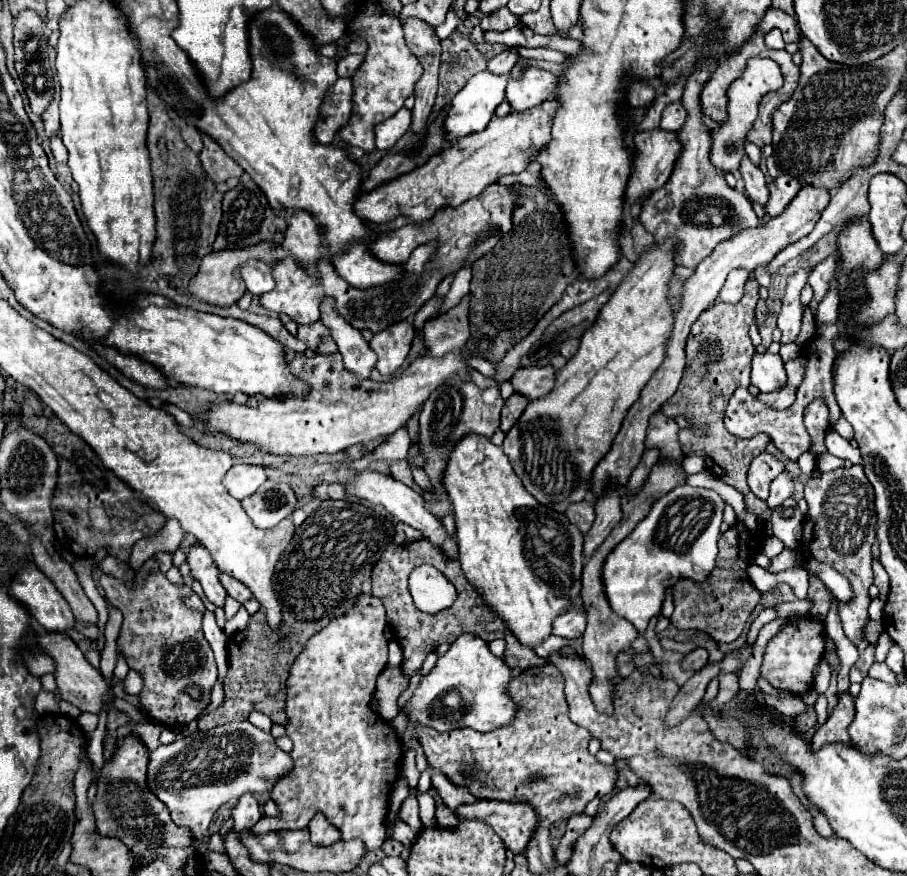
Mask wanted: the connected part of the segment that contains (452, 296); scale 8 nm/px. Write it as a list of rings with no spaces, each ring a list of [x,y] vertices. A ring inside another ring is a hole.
[[[464,264],[456,272],[456,278],[454,278],[454,282],[452,282],[452,286],[450,286],[448,294],[446,294],[446,300],[444,300],[442,308],[440,308],[440,312],[446,312],[446,310],[454,308],[460,302],[460,298],[470,290],[470,274],[472,274],[472,266],[470,264]]]

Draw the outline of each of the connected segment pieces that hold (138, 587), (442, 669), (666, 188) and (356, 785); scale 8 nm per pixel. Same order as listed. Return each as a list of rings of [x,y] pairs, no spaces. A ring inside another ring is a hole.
[[[108,574],[100,578],[100,584],[104,592],[108,592],[108,602],[124,616],[118,646],[128,666],[144,678],[140,692],[144,710],[164,726],[186,726],[210,704],[210,692],[218,678],[214,652],[202,634],[202,612],[190,610],[180,602],[180,598],[190,592],[188,586],[178,588],[170,584],[164,574],[148,578],[136,576],[132,590]],[[190,686],[200,688],[200,700],[192,700],[186,692]]]
[[[462,634],[450,650],[438,658],[436,666],[430,670],[428,676],[420,680],[418,690],[410,698],[410,702],[404,706],[404,710],[410,714],[410,728],[404,734],[404,742],[410,748],[410,736],[416,736],[414,722],[422,722],[424,726],[436,728],[440,732],[452,730],[452,728],[474,728],[478,732],[490,732],[494,728],[512,724],[516,720],[516,714],[520,712],[520,706],[512,702],[508,694],[510,682],[518,676],[518,668],[508,666],[504,658],[498,658],[490,652],[488,644],[474,634]],[[448,690],[458,690],[462,696],[462,708],[460,710],[446,710],[444,706],[434,710],[434,698],[442,696]]]
[[[700,66],[696,74],[692,74],[686,80],[682,104],[688,110],[688,122],[684,124],[684,130],[680,130],[678,138],[682,144],[682,152],[674,164],[674,170],[670,174],[670,180],[658,188],[656,192],[650,194],[650,198],[642,204],[640,212],[640,222],[644,228],[654,236],[654,242],[664,242],[668,238],[678,240],[678,250],[674,252],[676,258],[674,262],[686,268],[696,268],[702,258],[706,258],[716,244],[722,240],[732,238],[734,234],[746,230],[746,228],[756,228],[760,224],[750,200],[746,194],[738,192],[736,188],[730,188],[724,178],[716,172],[716,168],[708,162],[708,126],[702,120],[700,114],[700,90],[702,84],[710,78],[710,66]],[[668,198],[672,206],[668,210],[658,210],[656,204],[658,200]]]
[[[360,594],[360,602],[356,602],[350,614],[336,618],[306,642],[288,678],[286,714],[290,722],[286,726],[286,734],[294,742],[294,748],[290,752],[294,770],[288,778],[284,778],[284,782],[276,784],[270,794],[270,798],[276,800],[280,808],[280,816],[262,818],[250,830],[252,834],[262,836],[280,828],[306,828],[312,816],[316,812],[322,812],[330,820],[330,824],[334,824],[342,832],[342,840],[360,838],[364,840],[368,852],[382,848],[386,840],[384,802],[388,802],[388,794],[400,774],[402,764],[400,738],[390,728],[390,724],[370,708],[372,694],[376,692],[376,678],[384,670],[388,660],[388,640],[384,638],[384,628],[386,614],[382,602],[372,594]]]

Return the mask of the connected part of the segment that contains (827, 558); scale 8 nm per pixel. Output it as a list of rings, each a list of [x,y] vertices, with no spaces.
[[[860,464],[850,468],[836,468],[832,472],[820,472],[818,476],[808,478],[804,488],[804,498],[808,502],[808,514],[804,520],[802,536],[802,554],[830,564],[838,574],[842,574],[852,586],[852,598],[848,602],[838,602],[838,614],[846,636],[856,644],[860,658],[850,670],[850,682],[862,682],[868,676],[870,666],[874,664],[876,646],[866,640],[864,626],[868,624],[868,606],[870,596],[868,588],[874,580],[870,548],[876,540],[876,510],[874,510],[874,490],[868,482]]]

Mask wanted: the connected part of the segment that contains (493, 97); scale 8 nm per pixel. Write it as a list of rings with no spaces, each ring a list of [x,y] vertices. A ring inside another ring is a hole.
[[[526,58],[518,60],[514,64],[514,68],[506,74],[494,74],[490,70],[482,70],[478,74],[474,74],[466,86],[454,96],[452,100],[452,108],[448,112],[448,118],[446,118],[446,134],[448,134],[448,140],[456,140],[460,136],[466,136],[466,134],[472,134],[472,132],[478,132],[478,130],[484,130],[484,126],[490,122],[490,118],[494,116],[494,110],[500,106],[500,102],[504,102],[506,98],[506,84],[510,80],[520,80],[524,76],[524,72],[530,68],[530,62]]]

